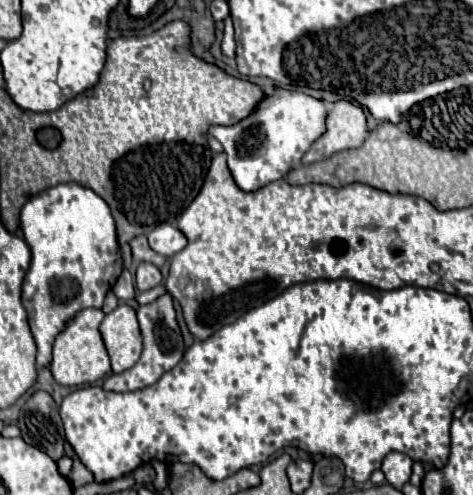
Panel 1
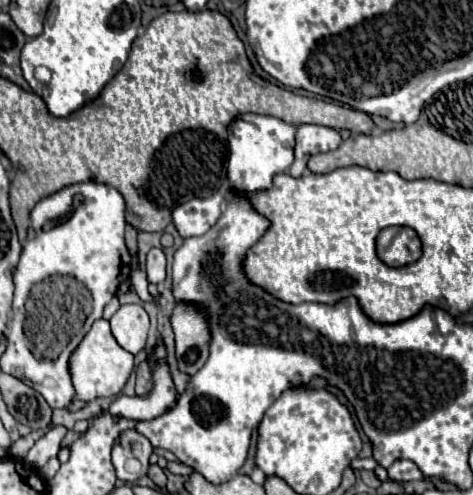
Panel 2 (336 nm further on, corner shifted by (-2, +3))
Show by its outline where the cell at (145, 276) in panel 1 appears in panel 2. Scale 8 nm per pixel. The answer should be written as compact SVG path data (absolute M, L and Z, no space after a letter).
M151 249L147 253L147 281L155 285L165 281L165 255L161 249Z

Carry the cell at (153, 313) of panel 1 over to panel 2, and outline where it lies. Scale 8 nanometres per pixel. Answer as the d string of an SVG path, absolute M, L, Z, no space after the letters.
M157 339L157 345L147 361L153 373L151 391L145 395L119 395L109 407L113 415L123 415L129 419L153 419L169 409L177 399L177 391L167 365L167 349L161 339Z

